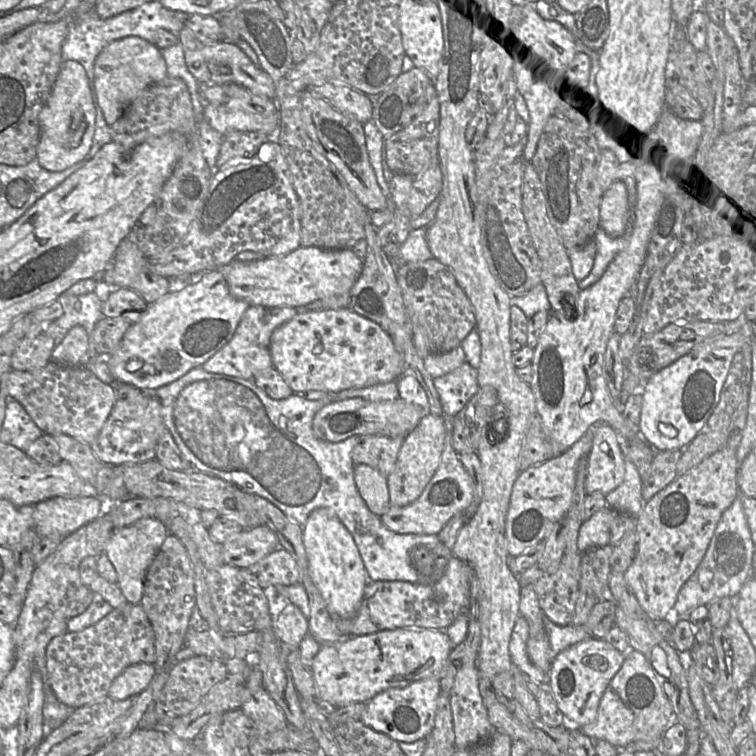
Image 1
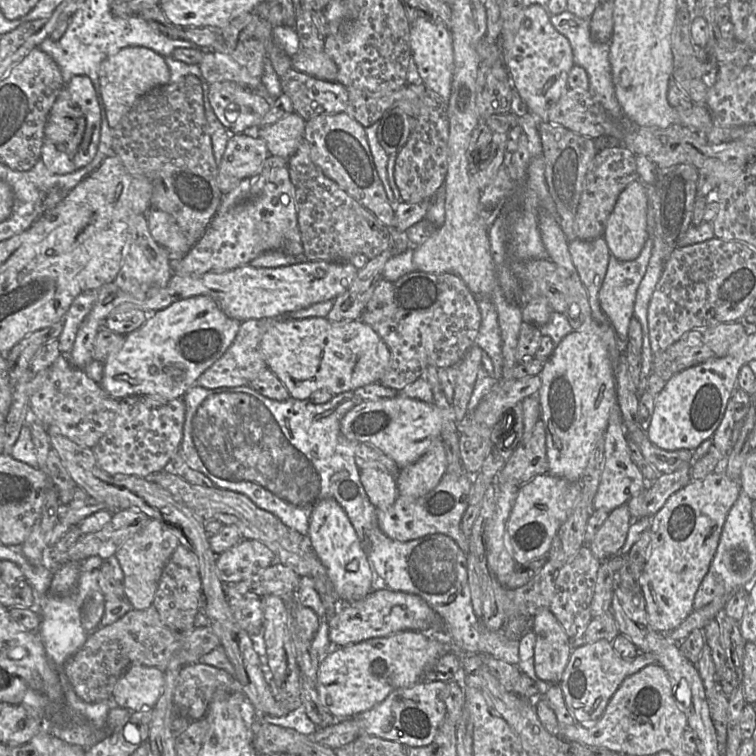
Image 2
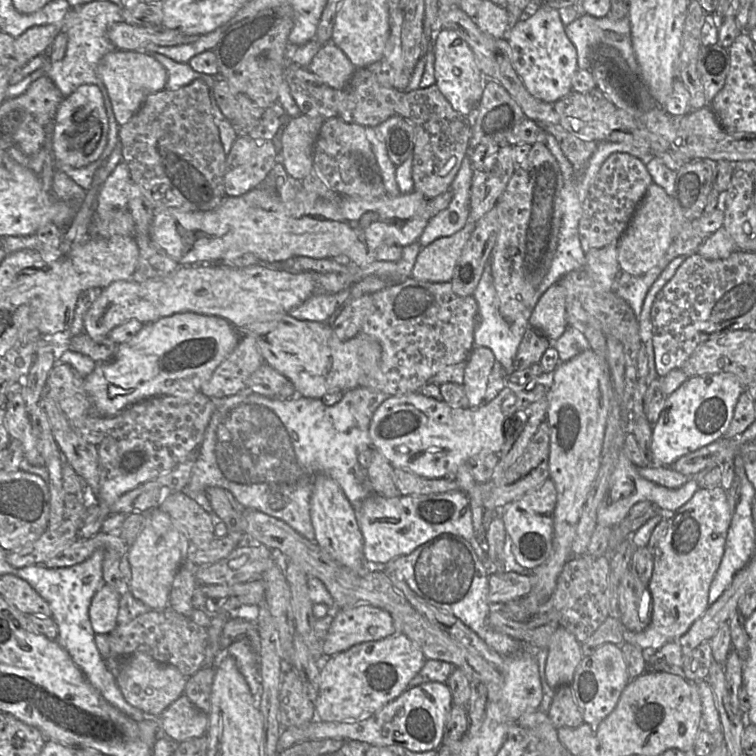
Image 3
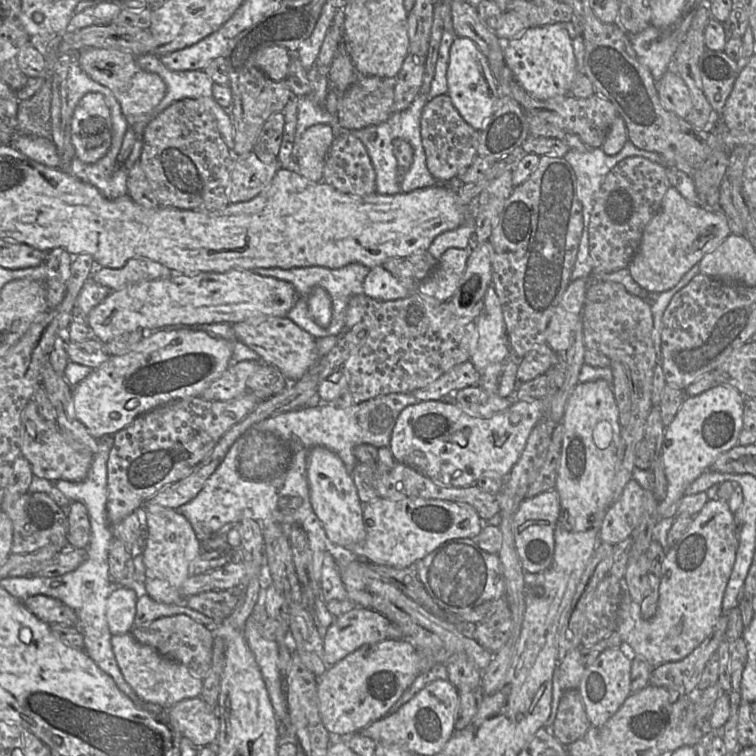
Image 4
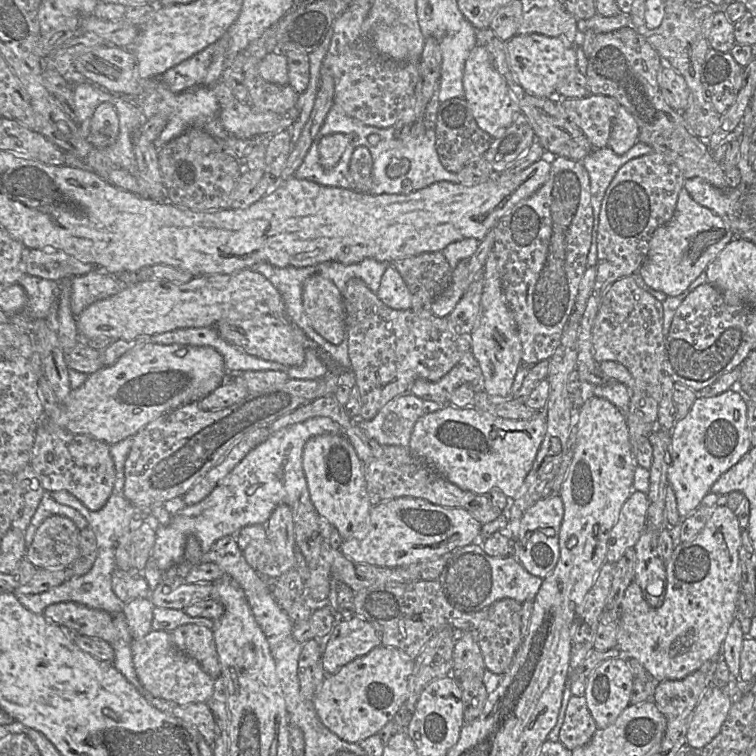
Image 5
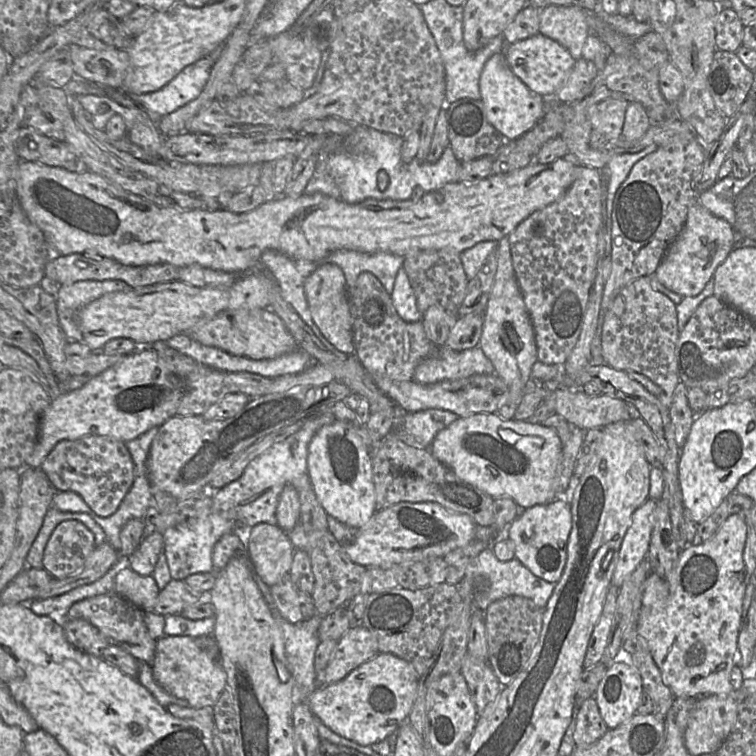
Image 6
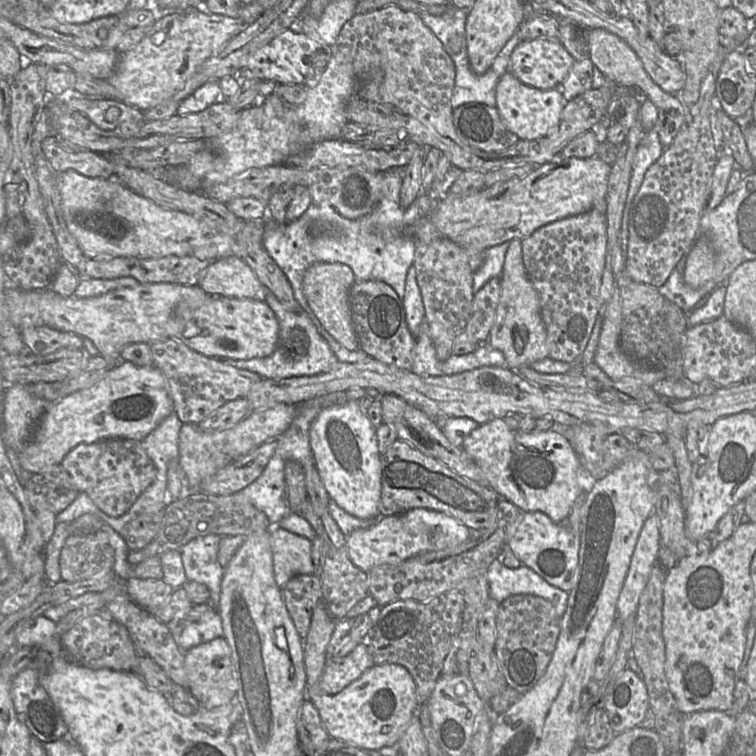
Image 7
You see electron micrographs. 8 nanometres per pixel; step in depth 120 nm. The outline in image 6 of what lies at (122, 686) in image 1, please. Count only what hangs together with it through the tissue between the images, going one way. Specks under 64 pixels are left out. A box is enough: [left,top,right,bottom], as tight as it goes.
[151,635,227,709]

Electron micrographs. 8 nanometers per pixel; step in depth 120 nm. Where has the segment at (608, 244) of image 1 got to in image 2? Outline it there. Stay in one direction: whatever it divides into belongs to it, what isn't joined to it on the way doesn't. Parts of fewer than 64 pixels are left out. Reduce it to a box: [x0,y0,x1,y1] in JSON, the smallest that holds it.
[599,239,652,342]

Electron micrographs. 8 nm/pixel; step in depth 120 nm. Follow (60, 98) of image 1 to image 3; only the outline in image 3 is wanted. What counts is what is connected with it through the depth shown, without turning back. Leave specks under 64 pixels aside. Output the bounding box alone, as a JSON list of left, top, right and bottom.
[52,85,108,168]

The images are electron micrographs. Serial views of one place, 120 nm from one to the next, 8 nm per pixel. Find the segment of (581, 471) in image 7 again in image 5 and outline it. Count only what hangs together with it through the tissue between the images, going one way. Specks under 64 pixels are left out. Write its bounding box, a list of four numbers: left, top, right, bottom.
[408,405,546,501]

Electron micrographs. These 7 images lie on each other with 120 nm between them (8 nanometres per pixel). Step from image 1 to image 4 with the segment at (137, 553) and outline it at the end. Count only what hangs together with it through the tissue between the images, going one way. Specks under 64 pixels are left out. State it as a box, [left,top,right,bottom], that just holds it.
[141,504,202,603]

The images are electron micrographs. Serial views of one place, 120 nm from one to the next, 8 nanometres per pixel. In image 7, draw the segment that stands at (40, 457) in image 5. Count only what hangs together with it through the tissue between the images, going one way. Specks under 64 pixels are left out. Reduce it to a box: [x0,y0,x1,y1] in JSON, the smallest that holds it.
[60,438,156,517]

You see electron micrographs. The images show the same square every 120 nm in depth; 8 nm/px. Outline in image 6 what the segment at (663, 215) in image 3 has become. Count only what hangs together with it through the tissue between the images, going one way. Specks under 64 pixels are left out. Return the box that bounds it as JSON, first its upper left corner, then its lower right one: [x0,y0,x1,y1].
[654,201,734,297]

